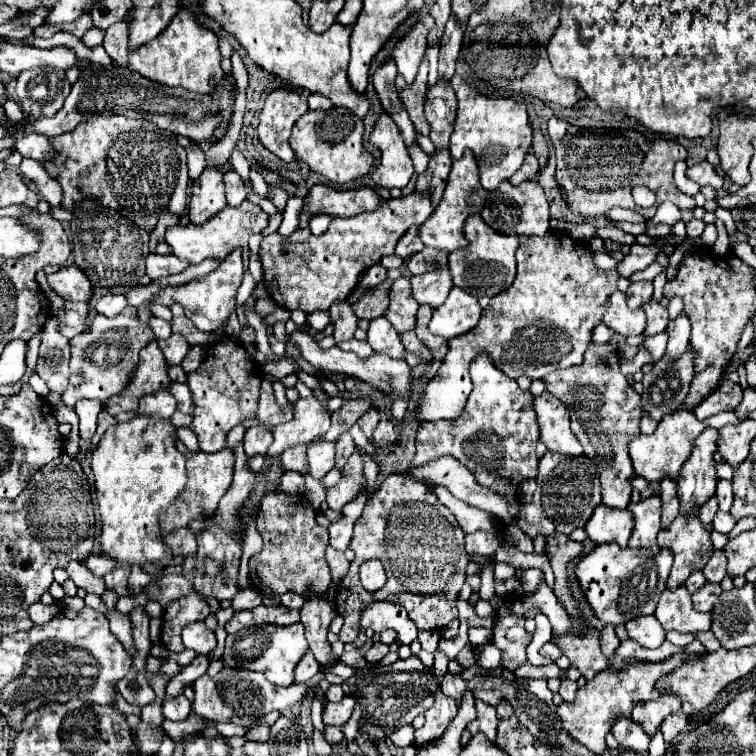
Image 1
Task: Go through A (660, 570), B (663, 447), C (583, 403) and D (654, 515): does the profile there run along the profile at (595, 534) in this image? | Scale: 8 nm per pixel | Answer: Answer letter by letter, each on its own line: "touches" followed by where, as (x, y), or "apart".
A: touches (612, 542)
B: apart
C: touches (613, 507)
D: touches (631, 526)

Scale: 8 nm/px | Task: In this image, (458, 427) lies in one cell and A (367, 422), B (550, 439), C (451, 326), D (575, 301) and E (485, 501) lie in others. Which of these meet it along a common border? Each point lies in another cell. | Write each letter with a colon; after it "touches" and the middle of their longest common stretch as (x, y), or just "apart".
A: apart
B: touches (537, 417)
C: apart
D: touches (472, 387)
E: touches (474, 479)

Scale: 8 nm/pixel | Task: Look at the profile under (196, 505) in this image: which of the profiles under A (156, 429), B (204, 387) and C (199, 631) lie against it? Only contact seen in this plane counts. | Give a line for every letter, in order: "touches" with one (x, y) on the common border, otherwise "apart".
A: touches (163, 509)
B: touches (213, 452)
C: apart

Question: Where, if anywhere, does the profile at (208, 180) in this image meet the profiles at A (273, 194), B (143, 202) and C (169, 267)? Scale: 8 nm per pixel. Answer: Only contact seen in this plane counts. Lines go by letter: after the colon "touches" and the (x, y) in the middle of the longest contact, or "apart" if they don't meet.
A: apart
B: touches (187, 198)
C: apart

